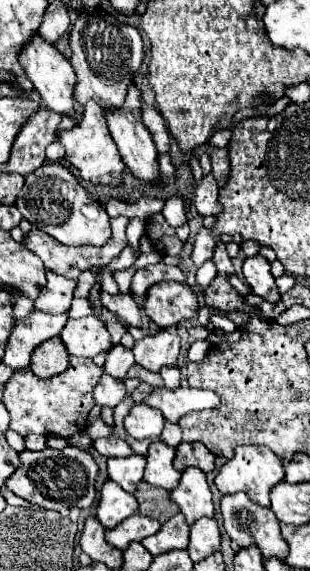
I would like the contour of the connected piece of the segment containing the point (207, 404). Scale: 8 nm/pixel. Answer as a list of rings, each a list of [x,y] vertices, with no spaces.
[[[179,387],[179,389],[153,389],[151,395],[145,399],[147,405],[159,409],[163,417],[171,423],[177,423],[189,411],[203,411],[219,407],[219,397],[213,391],[193,389],[193,387]]]

